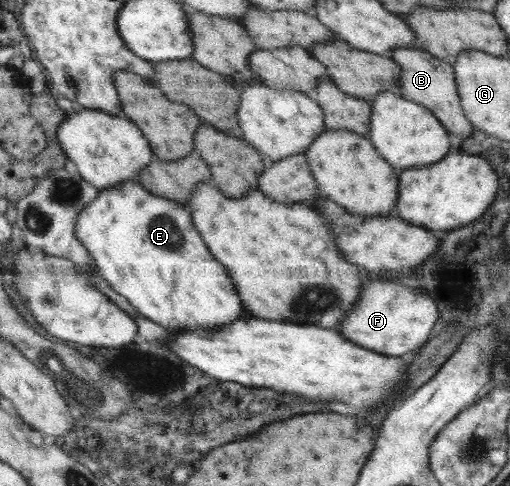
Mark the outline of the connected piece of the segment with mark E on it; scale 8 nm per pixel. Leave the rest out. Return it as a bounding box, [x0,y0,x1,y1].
[75,180,249,332]

